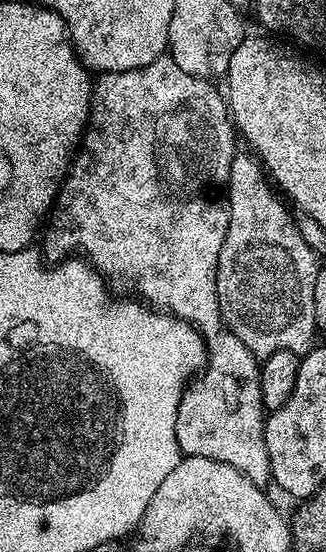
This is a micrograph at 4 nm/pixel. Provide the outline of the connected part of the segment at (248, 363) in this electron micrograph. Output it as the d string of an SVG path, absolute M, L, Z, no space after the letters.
M172 57L157 59L152 61L152 65L144 65L140 69L112 71L103 74L99 79L102 80L97 80L94 83L94 96L90 99L90 118L82 136L80 150L75 154L70 169L66 173L66 179L58 191L58 197L54 200L52 214L48 219L48 227L50 223L51 231L47 233L42 247L40 246L41 254L44 256L45 262L50 265L61 263L63 259L71 257L85 257L102 274L102 278L115 292L134 293L130 291L139 291L143 295L139 296L149 306L175 315L177 319L183 319L186 323L193 323L196 330L202 334L202 340L206 343L207 357L200 374L189 384L188 389L182 392L182 400L178 406L178 416L176 417L178 450L183 456L199 455L200 457L208 457L212 461L224 461L224 465L232 465L232 469L240 469L240 473L244 473L244 477L248 477L258 487L265 488L271 482L271 477L270 457L266 444L266 416L268 412L262 406L260 361L251 353L248 345L244 345L244 341L240 341L240 337L236 337L236 333L227 329L226 322L222 319L222 310L216 289L218 254L224 245L224 237L228 233L228 221L230 220L230 207L226 204L226 182L228 181L228 169L236 154L236 148L234 148L236 128L230 117L227 100L219 88L219 92L214 88L215 84L211 80L201 79L192 73L184 73L184 69L180 69L180 65L176 65L176 61Z

